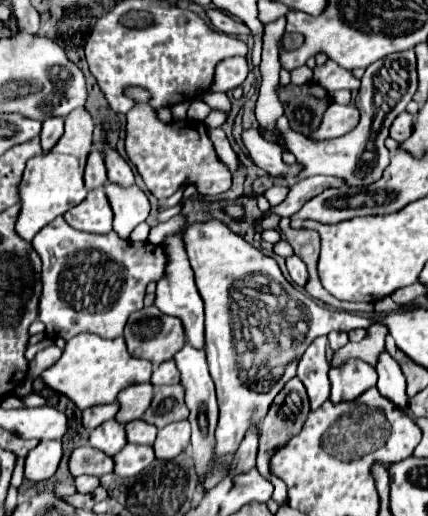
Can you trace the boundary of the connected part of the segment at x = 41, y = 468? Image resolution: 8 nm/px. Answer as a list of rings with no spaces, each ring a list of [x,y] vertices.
[[[43,440],[37,448],[33,448],[25,460],[25,478],[39,482],[47,480],[55,474],[59,462],[63,458],[61,440]]]

